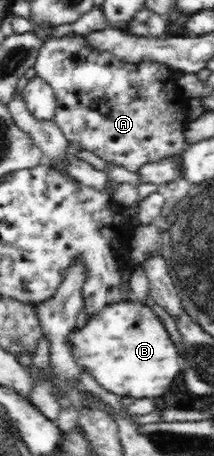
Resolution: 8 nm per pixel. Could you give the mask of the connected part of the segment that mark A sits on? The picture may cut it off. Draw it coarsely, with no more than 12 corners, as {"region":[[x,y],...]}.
{"region":[[88,34],[33,66],[53,120],[137,173],[179,153],[190,99],[165,63],[125,61]]}

